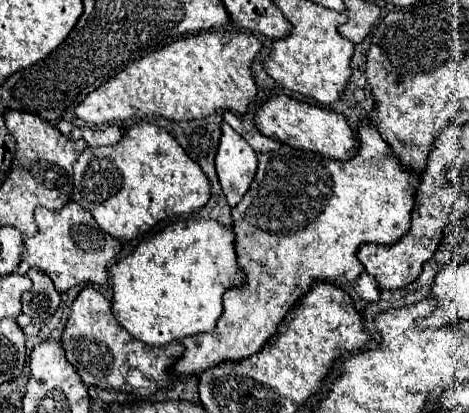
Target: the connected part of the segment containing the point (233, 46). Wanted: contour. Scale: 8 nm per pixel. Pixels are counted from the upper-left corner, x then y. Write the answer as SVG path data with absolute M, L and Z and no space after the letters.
M201 32L201 34L181 38L129 64L115 78L101 84L75 108L75 114L81 120L95 126L109 124L115 120L127 120L137 114L155 114L155 116L163 116L175 122L205 118L205 116L215 114L217 110L231 110L237 114L245 114L251 98L257 94L251 62L259 50L261 50L261 42L251 32Z

